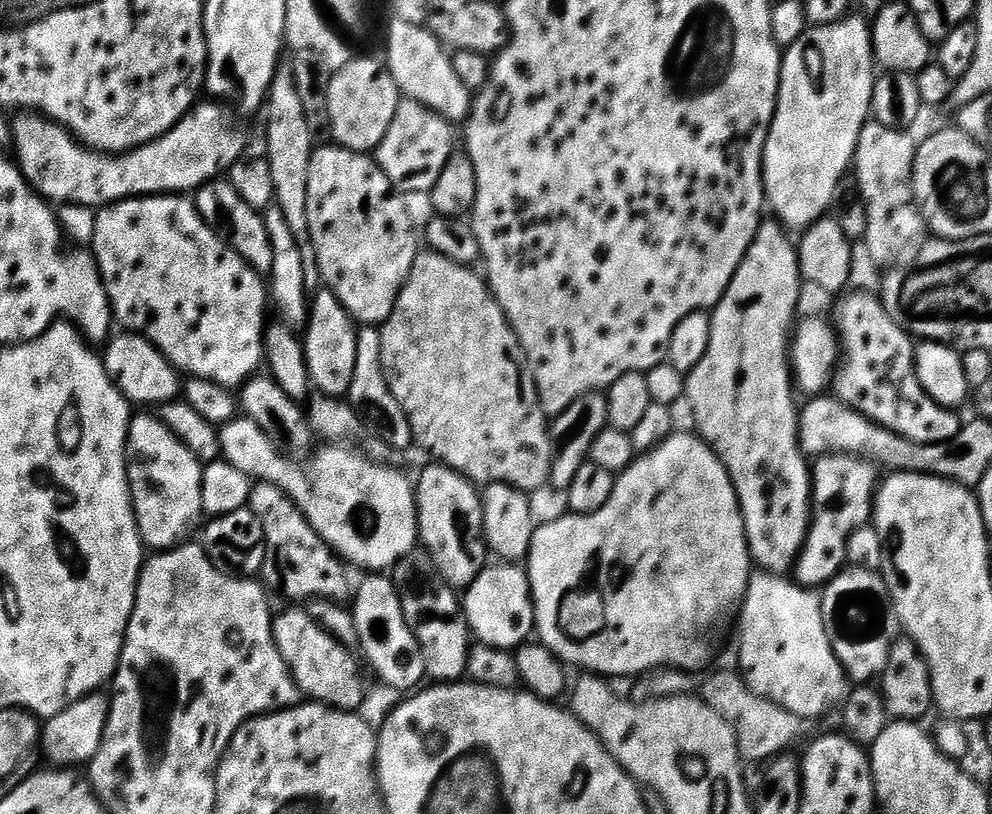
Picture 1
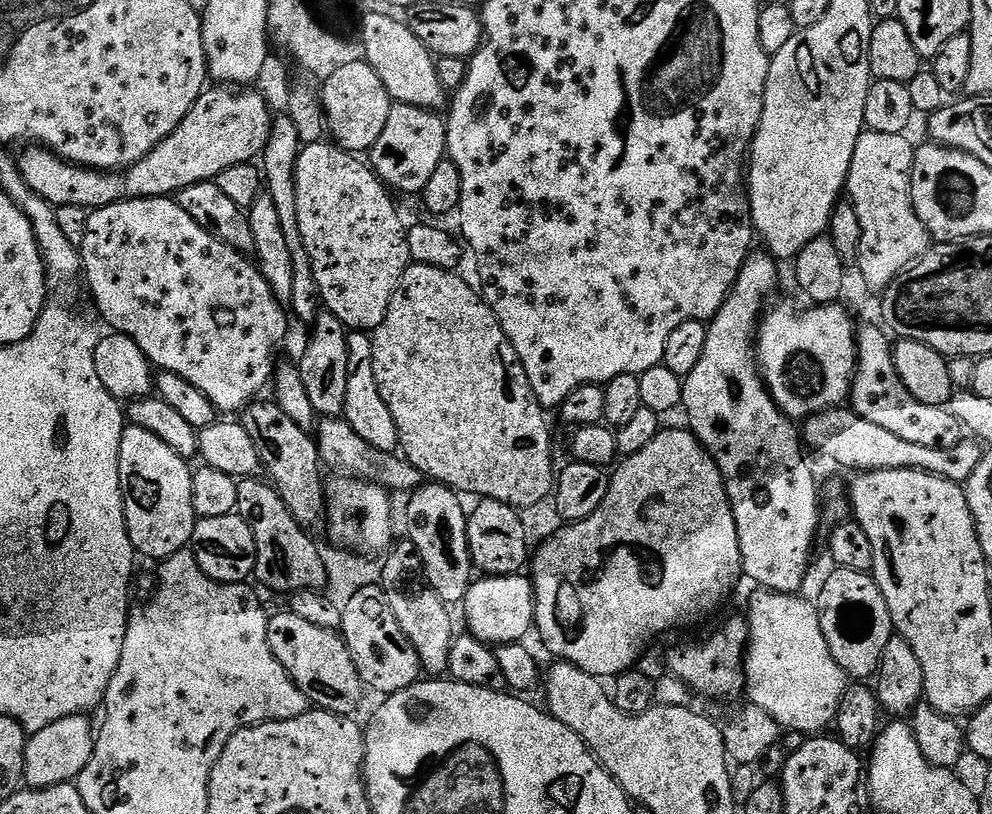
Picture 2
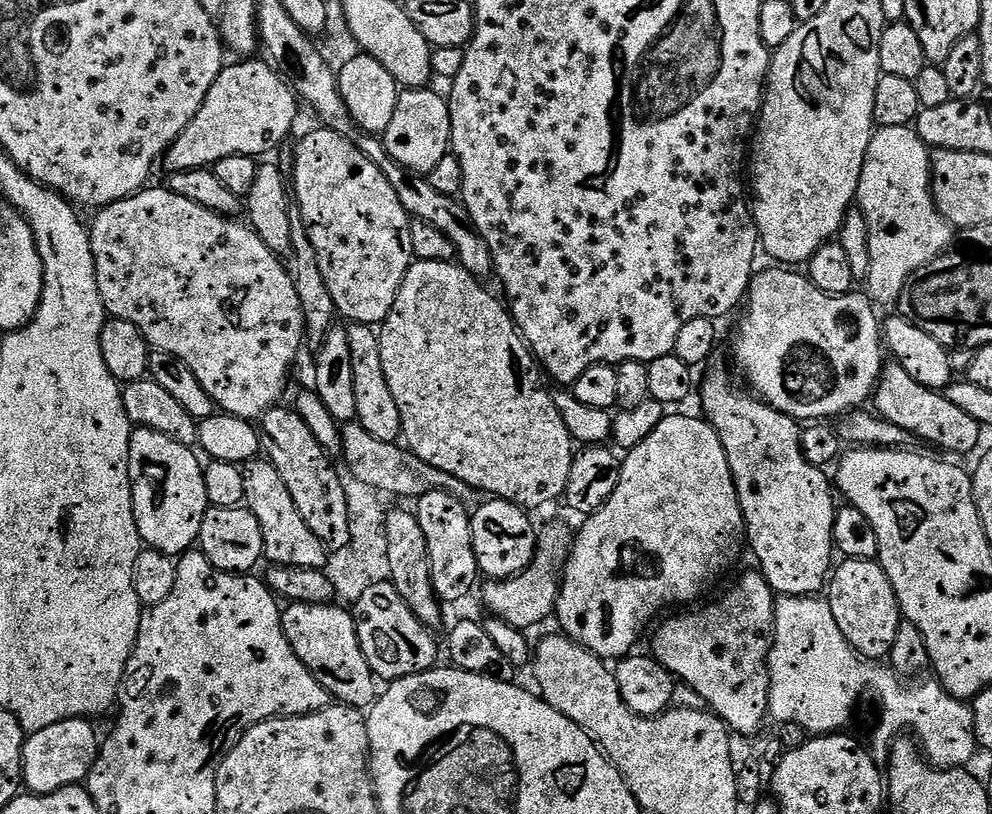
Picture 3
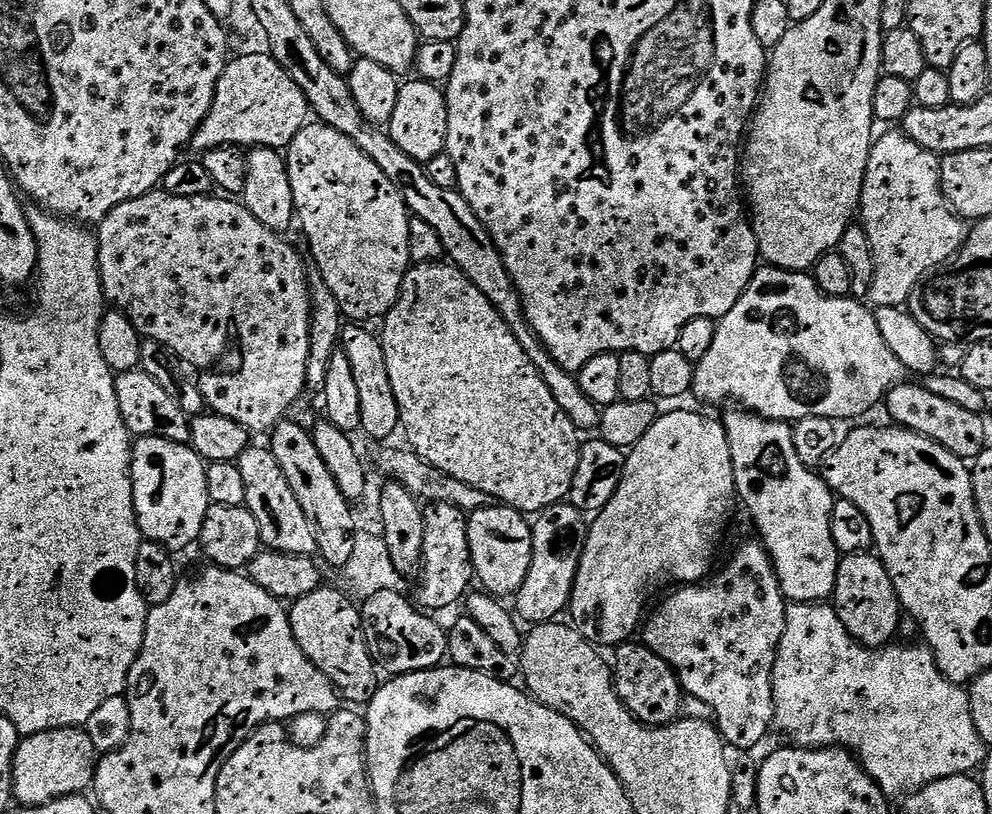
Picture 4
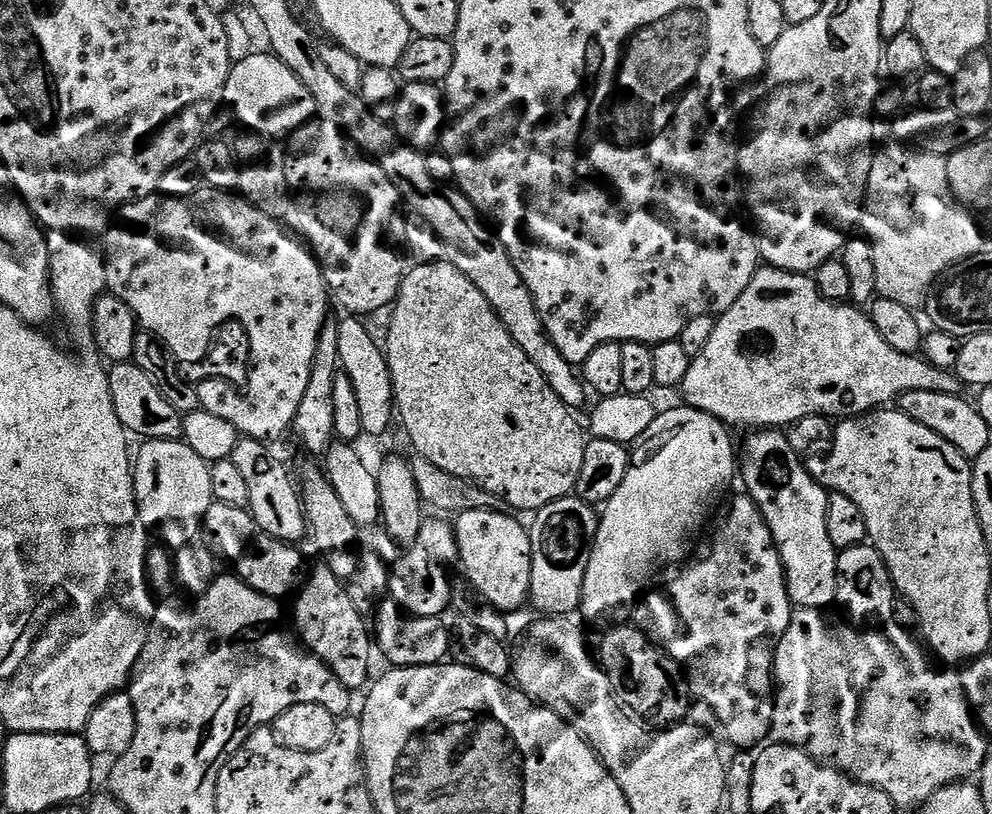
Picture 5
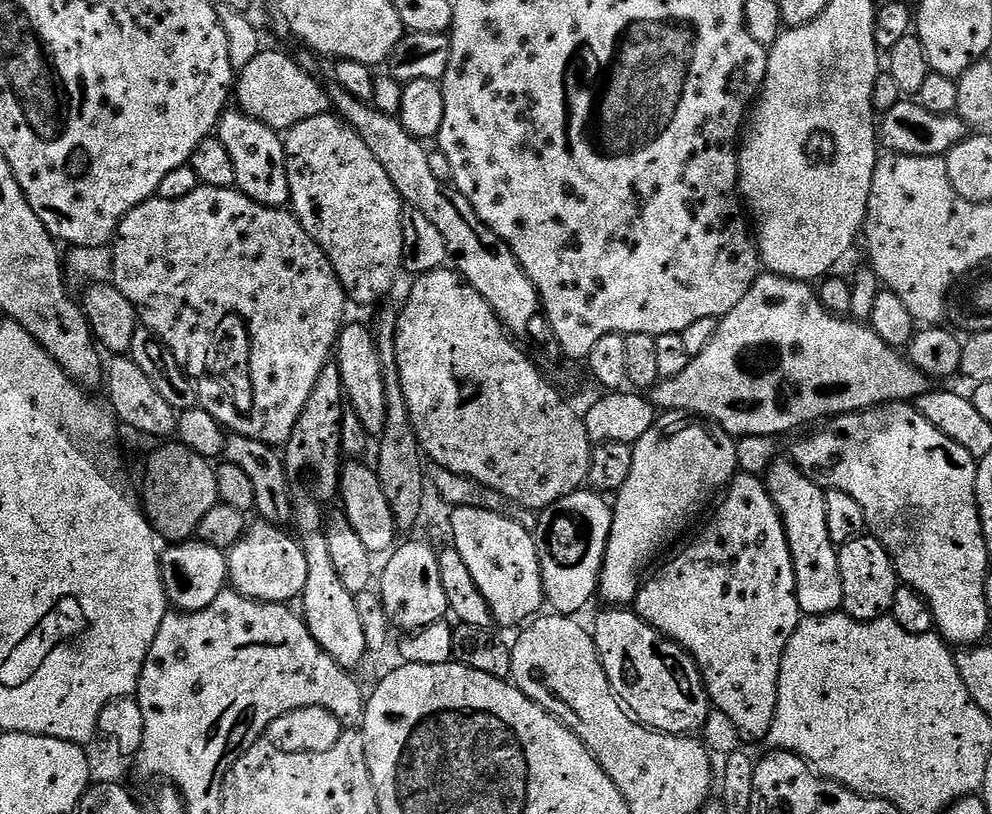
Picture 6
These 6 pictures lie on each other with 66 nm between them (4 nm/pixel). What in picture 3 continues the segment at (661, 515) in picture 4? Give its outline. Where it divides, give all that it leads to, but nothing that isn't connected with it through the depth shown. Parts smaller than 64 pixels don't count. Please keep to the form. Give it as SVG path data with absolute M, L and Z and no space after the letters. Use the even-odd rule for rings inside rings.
M670 414L665 415L662 420L660 420L648 437L645 438L640 445L634 446L632 449L626 452L626 455L623 457L622 463L620 465L620 477L618 478L618 486L614 486L614 494L610 494L610 498L608 501L604 503L604 507L600 508L598 511L592 513L591 516L587 517L583 521L584 529L577 531L574 536L574 543L572 546L572 555L568 557L567 564L564 565L562 569L562 579L558 584L558 595L556 598L556 610L554 613L555 619L560 619L560 624L562 627L563 635L569 636L571 640L575 640L576 643L581 644L584 648L589 648L591 652L593 652L596 656L600 657L601 660L605 662L616 662L621 658L629 655L633 651L632 648L636 644L636 639L640 636L640 631L643 630L644 627L647 626L648 623L651 622L652 619L655 618L656 615L659 614L663 608L668 608L671 604L684 604L680 606L688 606L692 599L695 598L696 595L699 594L700 591L703 590L704 587L708 584L708 579L711 578L715 572L720 572L723 568L728 568L732 564L732 559L735 558L736 555L740 552L740 544L742 548L742 536L741 533L745 531L744 527L744 515L742 514L742 506L740 505L740 499L738 498L738 490L736 489L736 483L734 482L734 478L732 477L732 471L730 470L730 462L726 458L726 450L722 446L722 442L718 438L718 434L716 433L716 429L712 427L711 424L708 423L707 420L701 418L699 415L696 416L670 416Z

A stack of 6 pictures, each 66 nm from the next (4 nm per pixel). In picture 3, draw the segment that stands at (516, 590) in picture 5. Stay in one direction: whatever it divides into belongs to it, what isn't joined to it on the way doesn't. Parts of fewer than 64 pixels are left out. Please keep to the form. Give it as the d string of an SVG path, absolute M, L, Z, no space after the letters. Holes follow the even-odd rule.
M495 498L485 499L471 513L476 566L483 575L484 572L488 575L489 581L509 580L511 576L527 570L535 560L538 528L537 525L532 525L532 520L528 516L531 515L517 504Z

